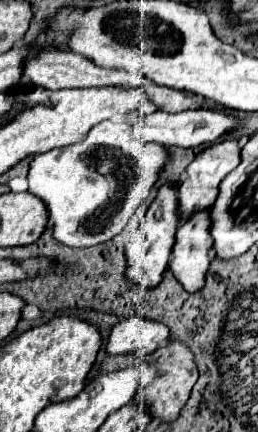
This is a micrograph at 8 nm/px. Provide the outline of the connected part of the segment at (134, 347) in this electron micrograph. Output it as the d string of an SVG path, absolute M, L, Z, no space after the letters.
M131 316L127 320L121 320L111 330L105 352L107 356L123 356L131 352L147 356L155 352L165 340L167 340L167 326L157 322L147 322L139 316Z

